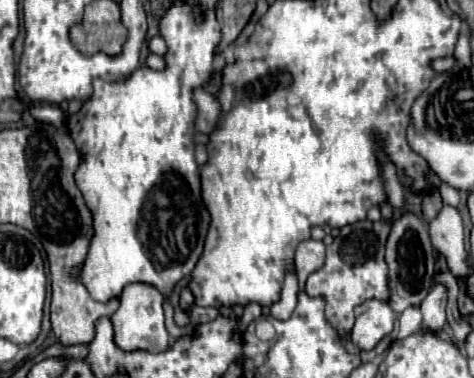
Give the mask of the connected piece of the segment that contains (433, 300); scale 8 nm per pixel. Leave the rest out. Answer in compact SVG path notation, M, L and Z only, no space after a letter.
M437 282L421 304L423 326L427 330L433 330L433 332L441 330L441 326L445 324L445 306L447 306L447 290L443 290L443 286L439 286Z

